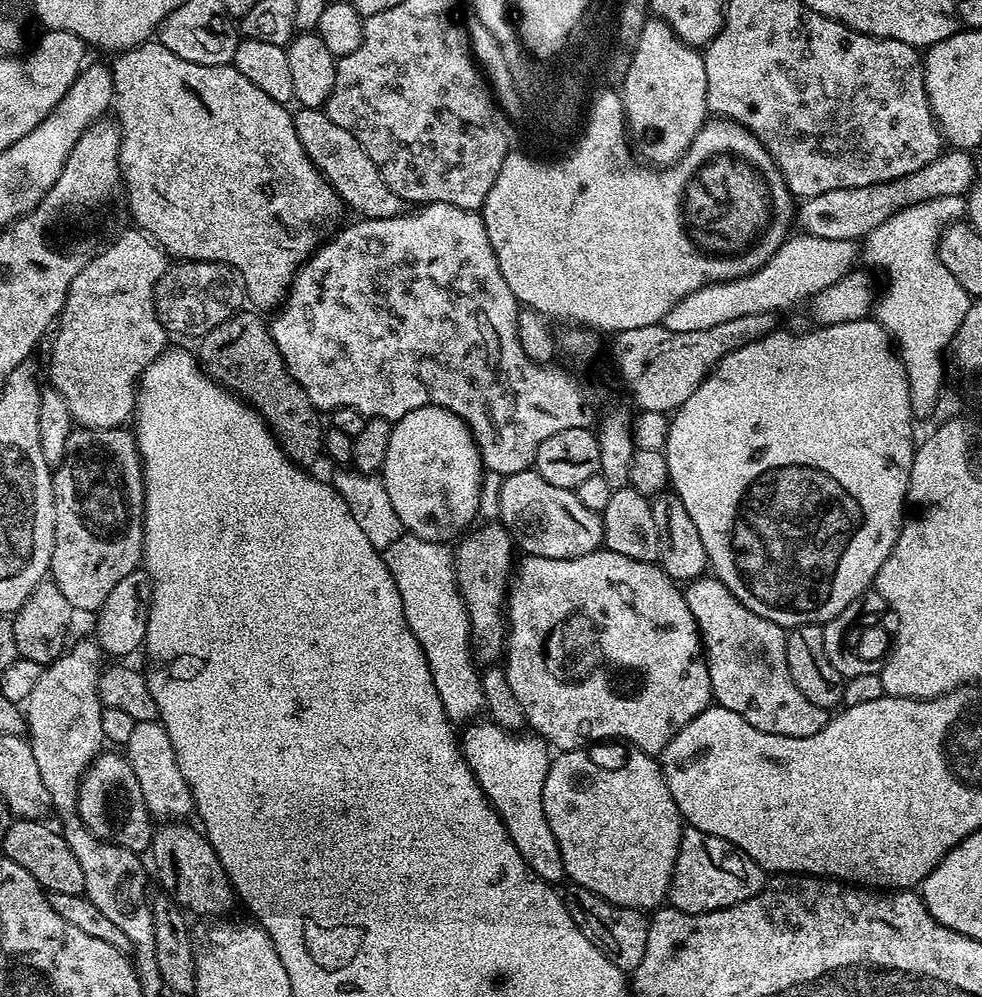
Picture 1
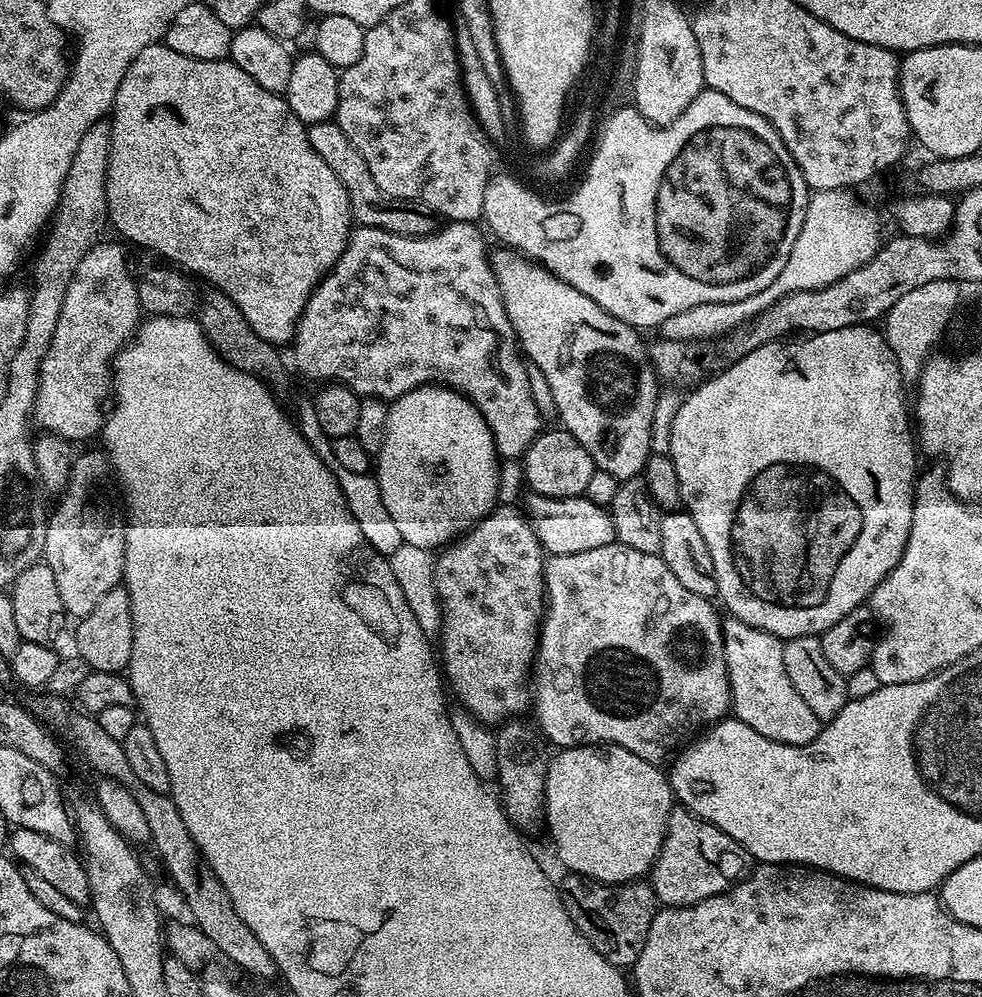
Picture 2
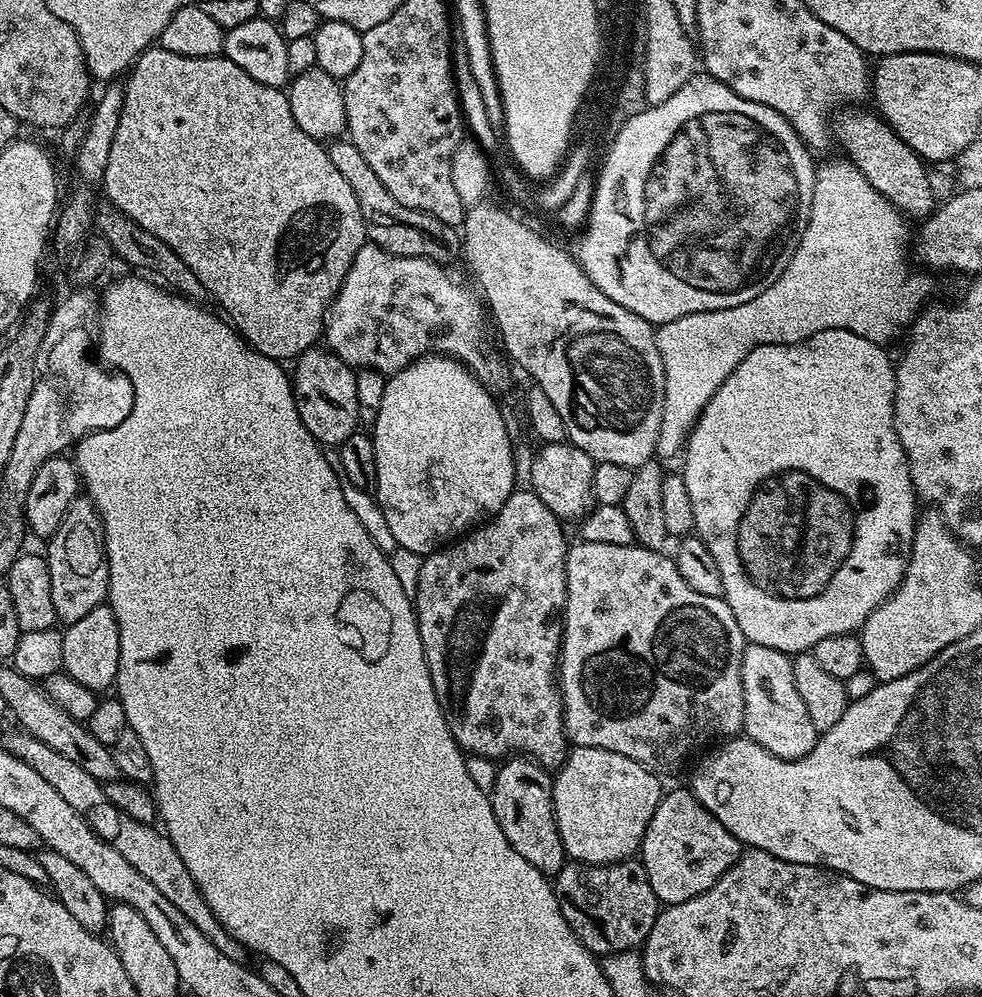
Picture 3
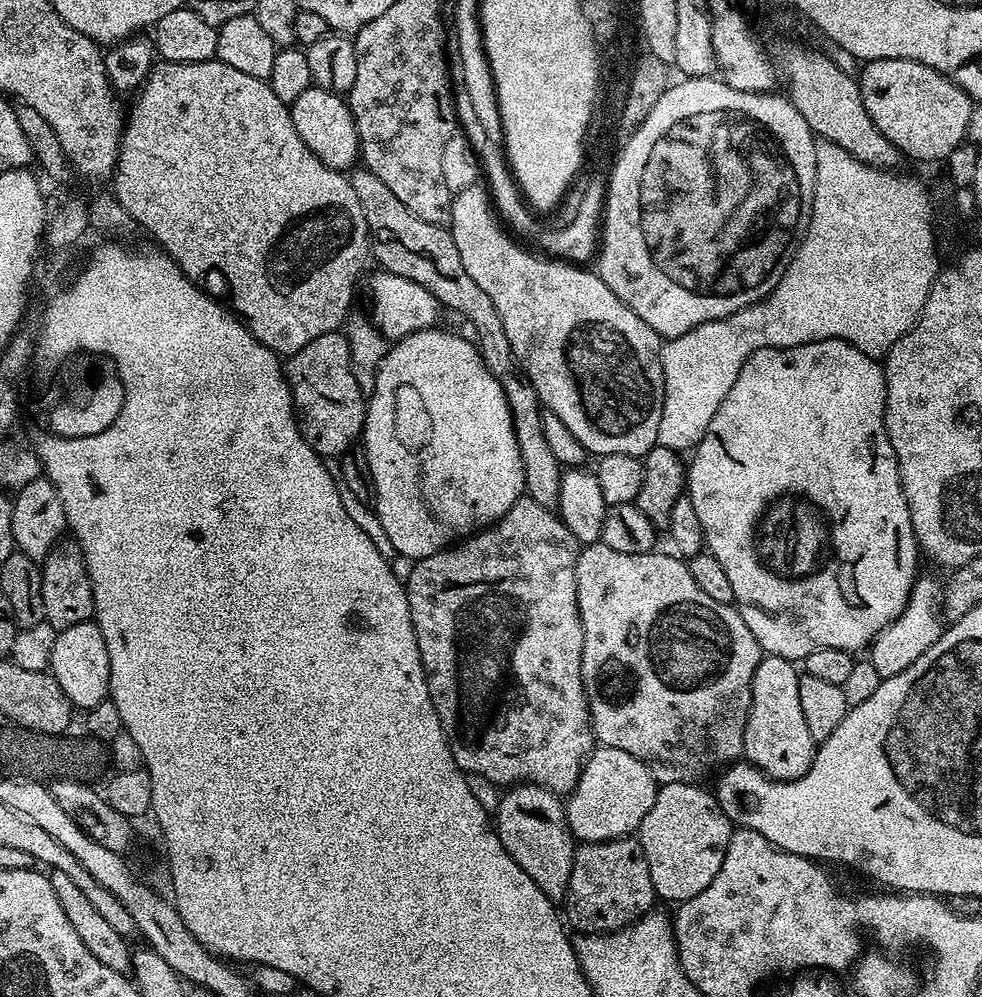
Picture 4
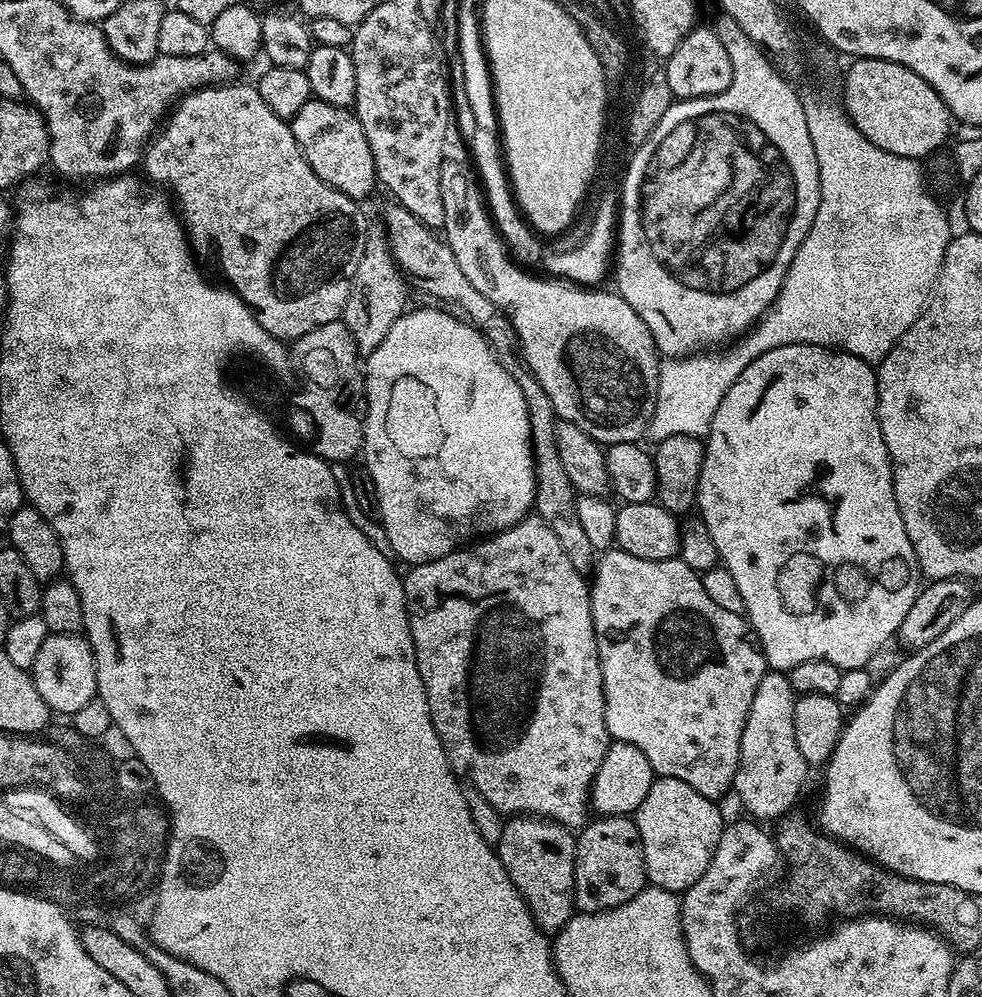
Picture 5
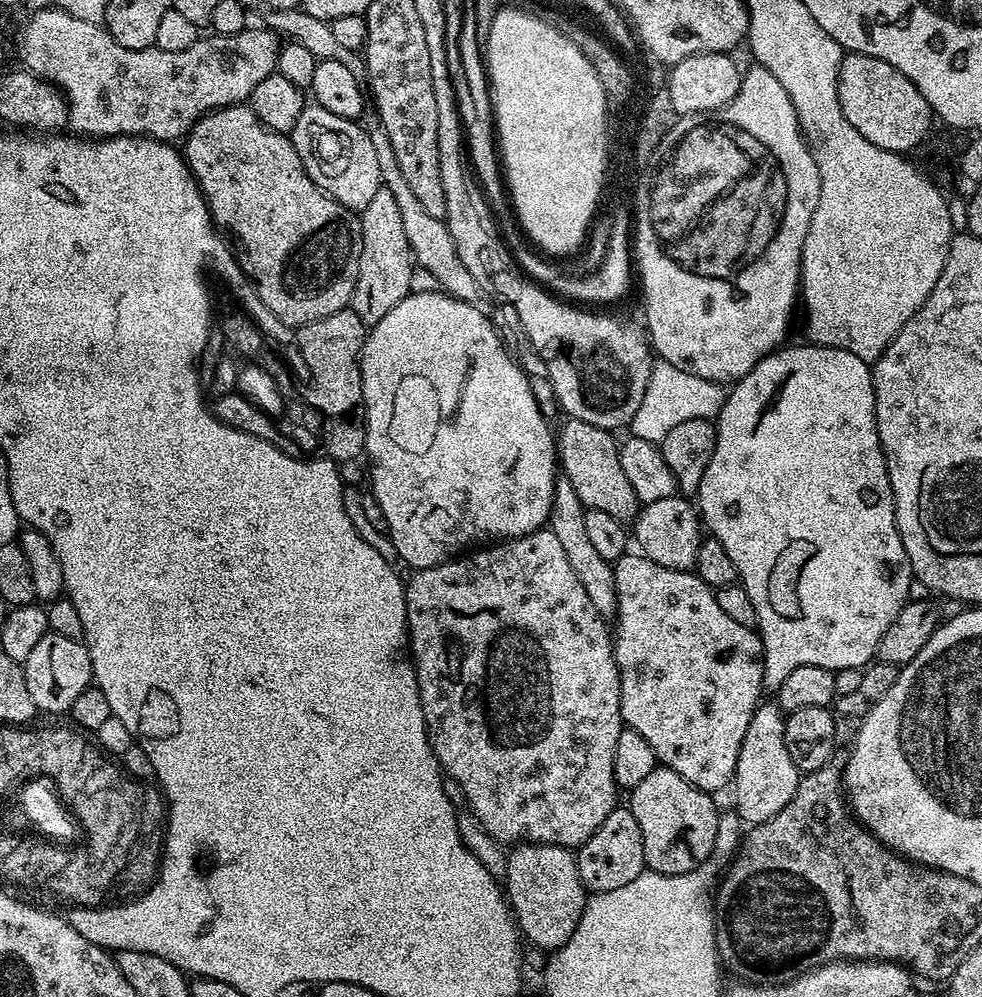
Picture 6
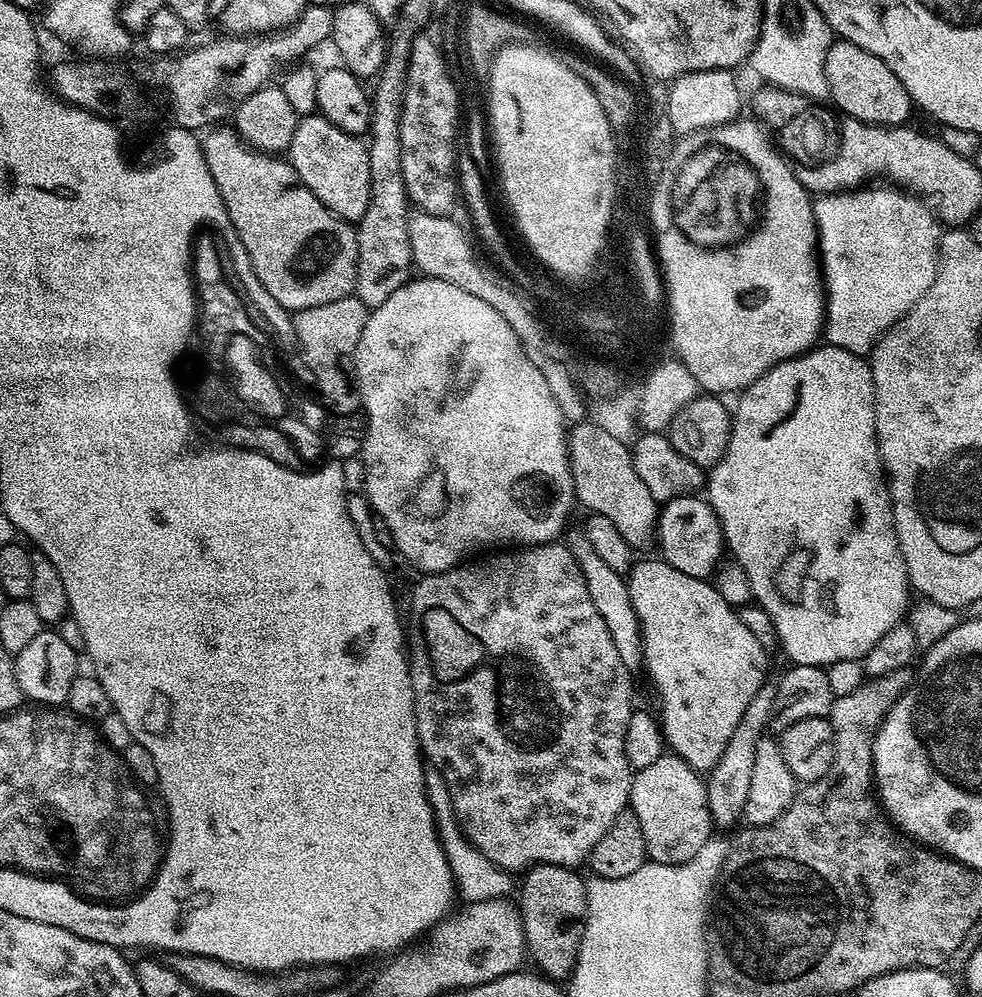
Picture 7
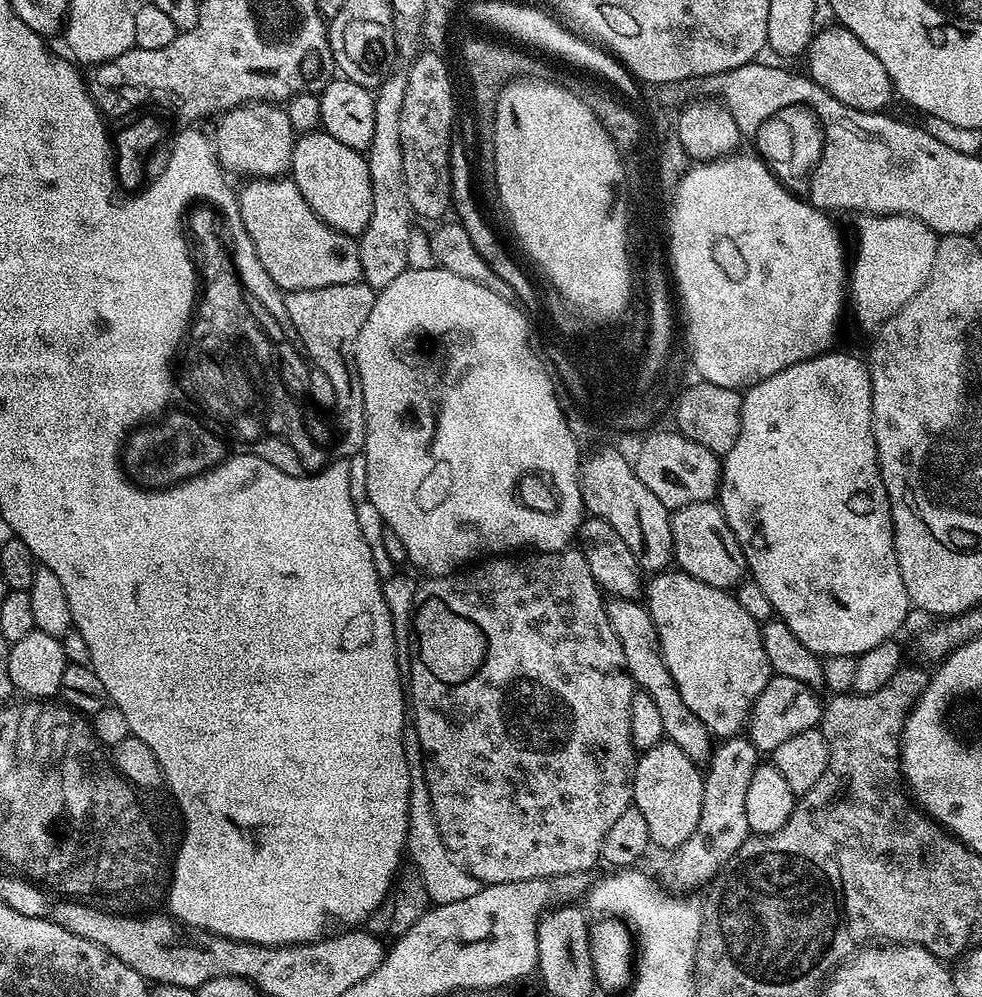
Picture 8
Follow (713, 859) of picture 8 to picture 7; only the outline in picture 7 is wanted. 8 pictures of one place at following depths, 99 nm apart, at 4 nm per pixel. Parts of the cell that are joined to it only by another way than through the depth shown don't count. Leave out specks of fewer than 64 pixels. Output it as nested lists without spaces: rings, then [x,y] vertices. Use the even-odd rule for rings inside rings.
[[[765,686],[750,698],[750,706],[746,706],[746,714],[734,726],[734,734],[730,734],[730,742],[726,742],[726,750],[722,750],[722,758],[707,773],[706,798],[708,809],[712,815],[713,825],[717,829],[735,829],[741,823],[744,807],[746,806],[746,793],[750,790],[750,773],[754,770],[754,750],[760,739],[765,735],[772,716],[772,701],[776,699],[776,688]],[[737,823],[737,824],[736,824]],[[736,824],[736,825],[735,825]]]

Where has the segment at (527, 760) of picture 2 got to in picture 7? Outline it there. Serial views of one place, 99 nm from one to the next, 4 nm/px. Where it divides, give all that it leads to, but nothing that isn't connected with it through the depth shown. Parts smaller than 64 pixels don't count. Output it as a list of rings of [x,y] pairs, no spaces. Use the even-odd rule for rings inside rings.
[[[535,864],[533,868],[527,869],[523,873],[522,879],[524,881],[521,884],[519,881],[518,884],[518,896],[520,892],[518,907],[522,918],[522,926],[524,927],[526,952],[530,960],[537,964],[535,967],[543,975],[547,976],[549,980],[567,981],[576,965],[580,939],[584,933],[584,916],[588,913],[588,907],[586,906],[586,880],[585,877],[580,877],[580,874],[575,868],[563,868],[554,864]]]

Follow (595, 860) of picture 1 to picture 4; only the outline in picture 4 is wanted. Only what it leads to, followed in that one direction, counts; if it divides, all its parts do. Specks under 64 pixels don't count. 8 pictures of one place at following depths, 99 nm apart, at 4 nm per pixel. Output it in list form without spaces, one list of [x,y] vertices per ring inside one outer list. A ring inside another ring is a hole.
[[[603,746],[593,747],[576,787],[566,800],[568,829],[577,841],[585,844],[632,836],[639,829],[642,818],[646,818],[650,806],[654,806],[657,787],[650,770],[634,758],[634,754]]]

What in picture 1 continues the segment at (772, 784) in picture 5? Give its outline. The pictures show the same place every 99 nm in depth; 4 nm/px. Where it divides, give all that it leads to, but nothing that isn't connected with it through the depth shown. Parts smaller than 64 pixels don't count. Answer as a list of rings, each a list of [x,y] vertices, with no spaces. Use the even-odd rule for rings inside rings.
[[[721,580],[691,581],[683,593],[700,632],[712,699],[719,707],[734,710],[734,714],[766,734],[782,734],[786,738],[810,738],[827,726],[829,713],[814,706],[790,678],[785,629],[751,612]]]

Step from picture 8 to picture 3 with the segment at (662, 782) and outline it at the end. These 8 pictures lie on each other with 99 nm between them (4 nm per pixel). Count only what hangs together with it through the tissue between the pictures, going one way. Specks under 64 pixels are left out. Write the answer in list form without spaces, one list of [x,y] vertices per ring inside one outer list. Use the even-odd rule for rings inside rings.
[[[687,787],[676,788],[673,792],[665,791],[660,797],[658,806],[654,810],[654,818],[650,818],[650,826],[646,826],[646,834],[640,843],[639,859],[646,870],[646,878],[650,878],[650,886],[654,886],[654,894],[660,899],[661,905],[667,906],[677,904],[678,902],[686,902],[690,898],[698,898],[698,894],[702,894],[706,890],[710,890],[710,886],[714,886],[714,882],[718,882],[718,878],[722,878],[722,874],[726,874],[726,870],[730,870],[736,865],[742,851],[742,845],[739,840],[734,838],[734,834],[730,834],[730,830],[726,830],[726,826],[722,826],[722,822],[718,822],[718,818],[714,818],[714,814],[710,814],[710,810],[706,810],[706,806],[702,806],[702,802],[698,802],[698,798]]]

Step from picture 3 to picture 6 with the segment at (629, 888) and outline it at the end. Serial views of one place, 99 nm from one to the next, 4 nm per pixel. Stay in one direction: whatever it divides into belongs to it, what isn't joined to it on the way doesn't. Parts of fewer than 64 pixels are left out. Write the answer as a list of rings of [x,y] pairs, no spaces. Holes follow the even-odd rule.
[[[618,806],[610,814],[606,814],[602,826],[598,826],[598,830],[594,830],[594,834],[590,834],[590,838],[586,838],[586,842],[575,849],[574,855],[578,866],[578,878],[589,893],[618,890],[618,886],[634,882],[638,874],[645,872],[646,865],[642,829],[638,827],[631,807]]]

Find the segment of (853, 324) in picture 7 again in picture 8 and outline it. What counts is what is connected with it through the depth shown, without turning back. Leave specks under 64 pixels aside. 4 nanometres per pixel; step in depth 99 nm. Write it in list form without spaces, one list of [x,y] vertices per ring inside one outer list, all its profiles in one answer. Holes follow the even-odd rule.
[[[864,214],[859,220],[856,261],[853,259],[850,264],[850,312],[868,334],[872,334],[922,290],[934,266],[938,237],[912,216]]]

